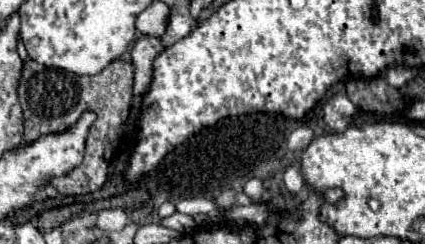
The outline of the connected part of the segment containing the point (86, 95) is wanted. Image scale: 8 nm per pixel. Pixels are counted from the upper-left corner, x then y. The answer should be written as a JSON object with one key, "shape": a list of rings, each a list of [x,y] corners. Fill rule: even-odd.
{"shape":[[[34,60],[24,62],[22,80],[18,86],[18,100],[24,114],[24,142],[34,142],[42,134],[62,132],[70,128],[84,110],[94,110],[98,114],[86,140],[86,154],[82,166],[74,168],[68,176],[54,178],[50,182],[62,196],[90,194],[106,182],[108,150],[120,138],[122,122],[130,116],[130,108],[140,108],[140,98],[132,98],[132,82],[132,64],[124,60],[110,62],[102,72],[94,76],[78,76],[66,70],[42,66]]]}

